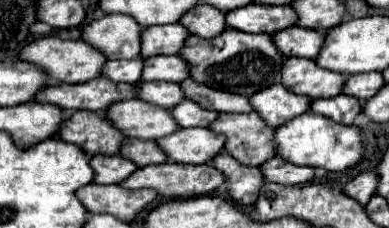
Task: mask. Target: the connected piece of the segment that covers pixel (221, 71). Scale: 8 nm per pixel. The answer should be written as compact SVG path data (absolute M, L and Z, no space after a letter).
M236 29L224 31L214 39L204 39L198 35L190 35L188 43L184 43L184 51L180 55L186 59L192 71L192 79L216 87L222 91L232 91L240 95L254 95L274 83L280 83L284 55L276 49L272 35L252 35Z

